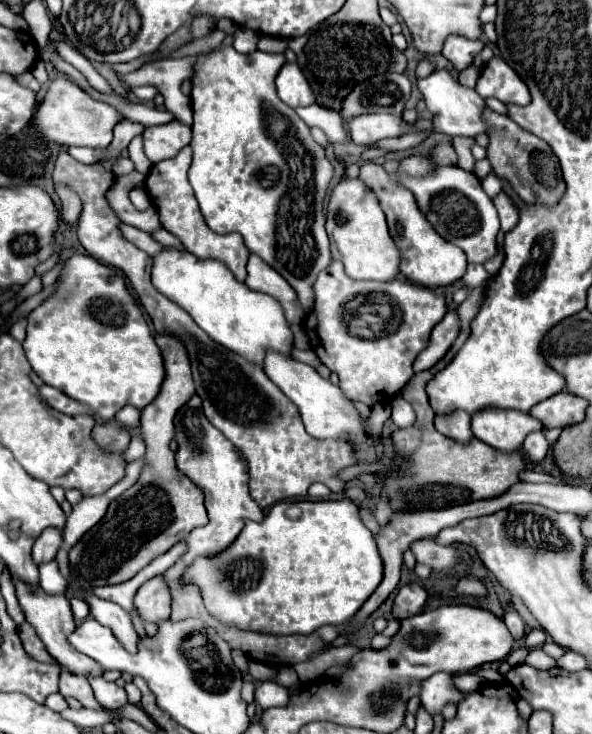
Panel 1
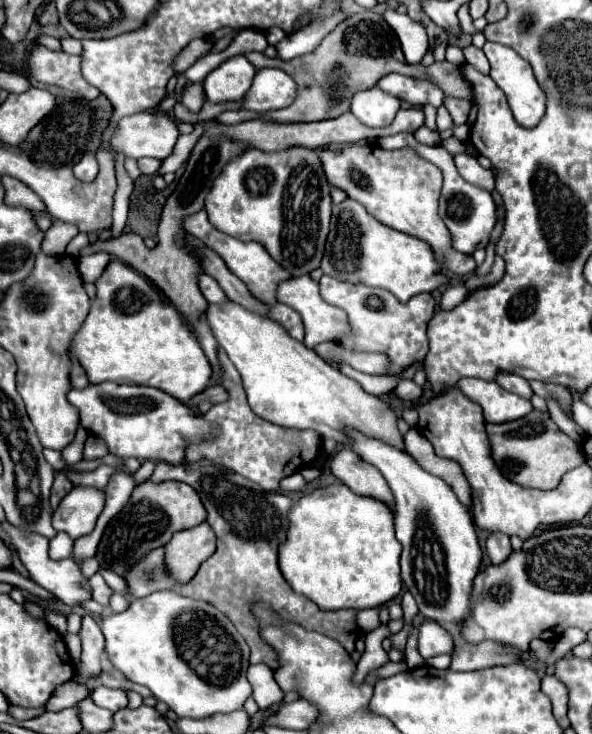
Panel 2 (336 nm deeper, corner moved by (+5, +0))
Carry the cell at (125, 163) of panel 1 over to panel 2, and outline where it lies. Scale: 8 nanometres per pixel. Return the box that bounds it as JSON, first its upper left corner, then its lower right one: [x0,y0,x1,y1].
[137,159,161,175]

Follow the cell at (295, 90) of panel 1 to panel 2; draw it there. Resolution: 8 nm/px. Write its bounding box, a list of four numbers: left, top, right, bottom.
[243,69,297,111]

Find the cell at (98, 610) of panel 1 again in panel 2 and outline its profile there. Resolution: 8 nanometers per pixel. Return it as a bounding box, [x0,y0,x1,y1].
[3,523,91,607]

